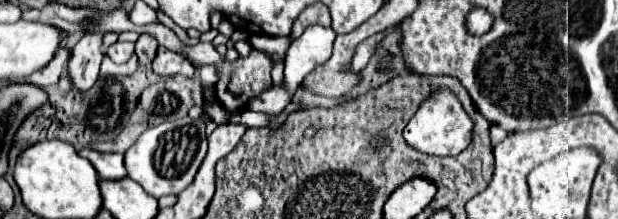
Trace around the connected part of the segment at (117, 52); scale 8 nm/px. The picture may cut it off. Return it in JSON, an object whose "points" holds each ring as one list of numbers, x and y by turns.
{"points":[[115,42,113,46,107,48,107,56,109,56,115,64,123,64,123,62,127,62,127,60,131,58,133,50,135,50,135,48,133,48,131,42]]}

